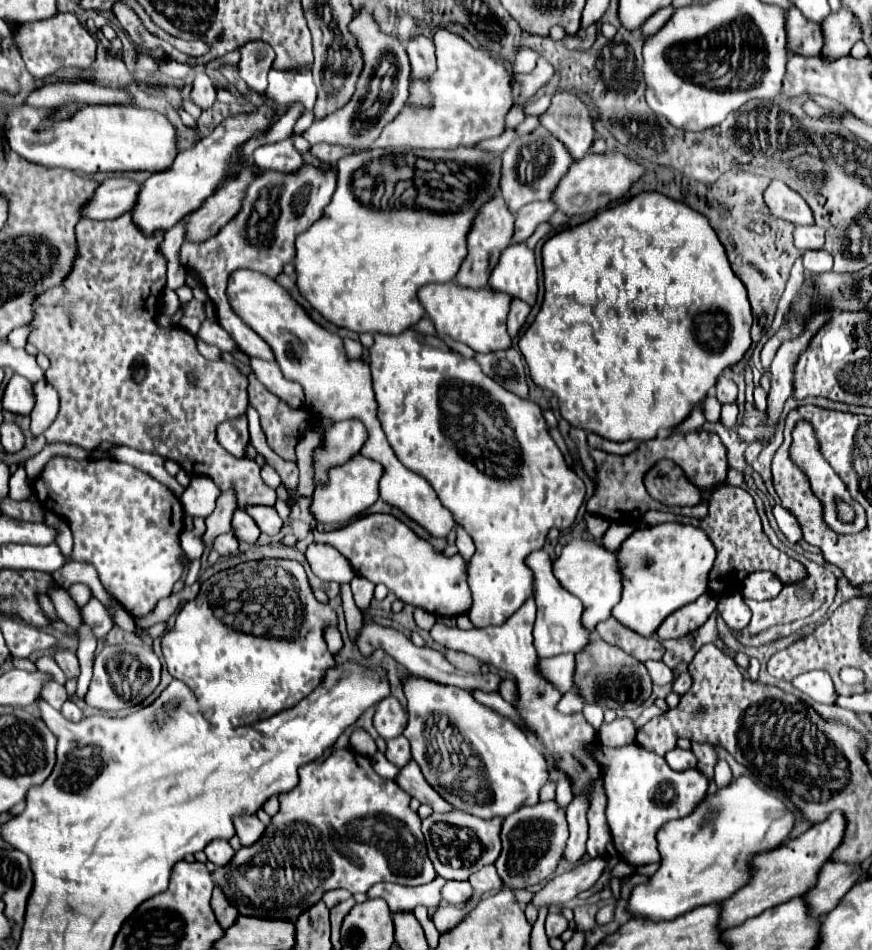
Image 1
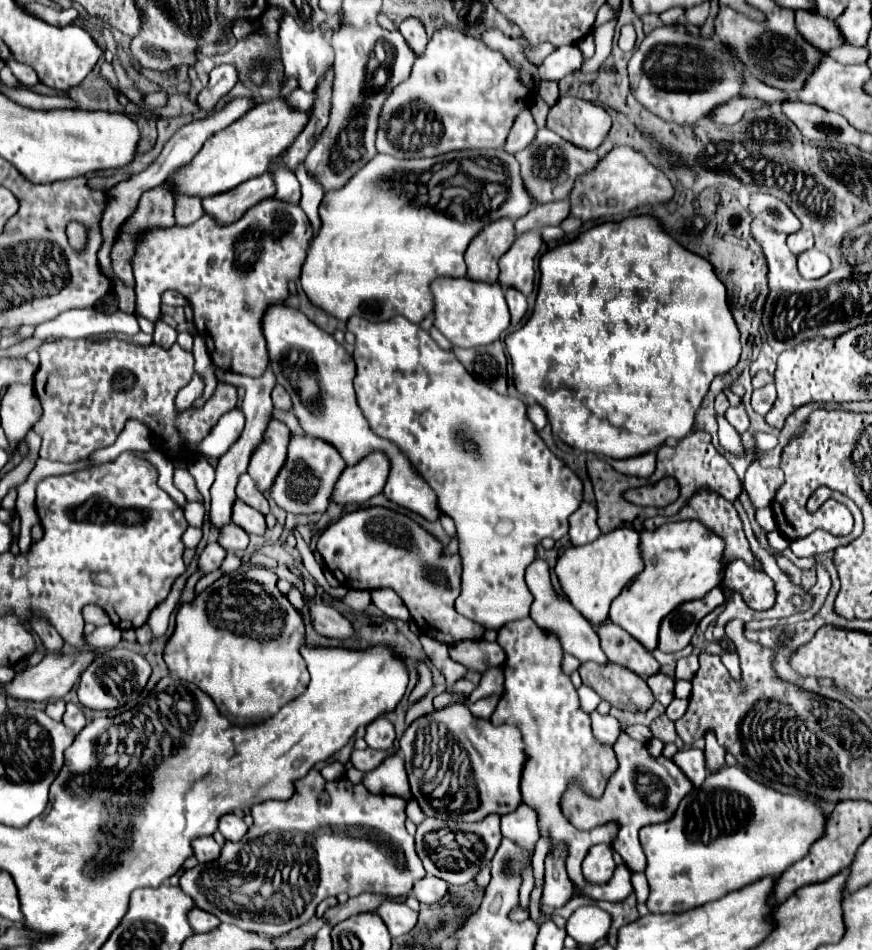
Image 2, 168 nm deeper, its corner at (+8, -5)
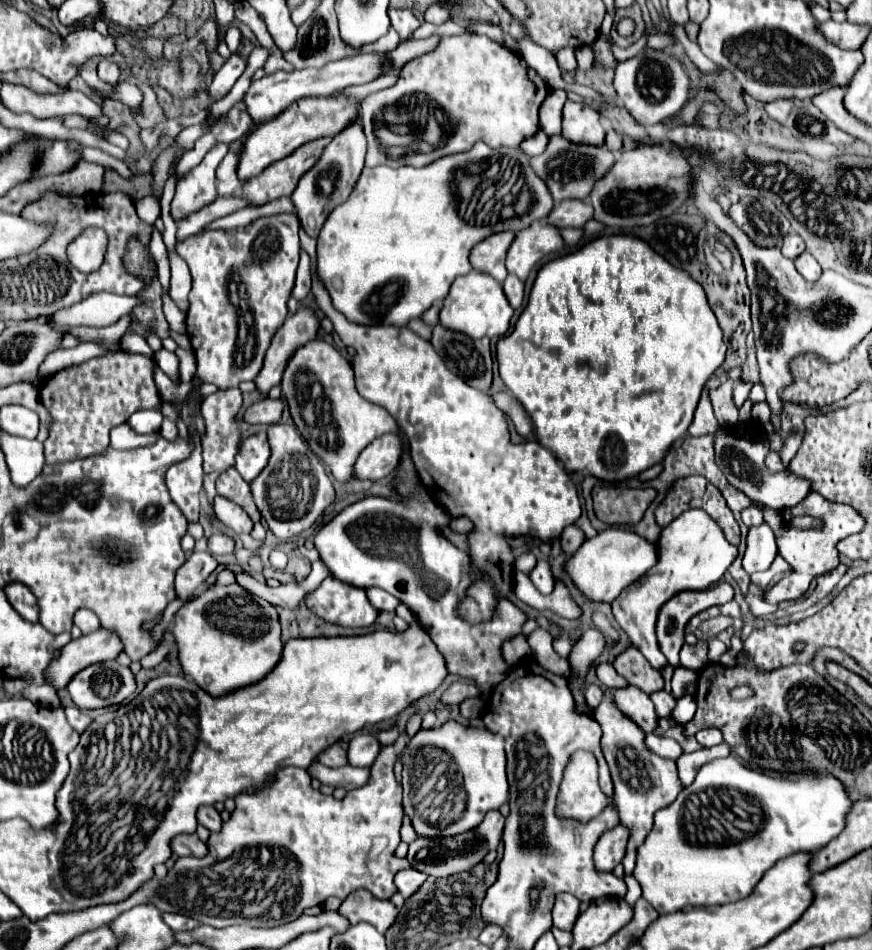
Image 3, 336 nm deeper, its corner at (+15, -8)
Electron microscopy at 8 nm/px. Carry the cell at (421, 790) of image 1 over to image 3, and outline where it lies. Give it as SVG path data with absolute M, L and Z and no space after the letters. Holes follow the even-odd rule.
M310 763L310 767L306 767L306 771L310 773L312 779L318 779L322 785L330 785L330 787L342 787L346 791L352 791L356 787L362 787L368 777L370 777L370 769L360 769L360 767L324 767L320 763Z

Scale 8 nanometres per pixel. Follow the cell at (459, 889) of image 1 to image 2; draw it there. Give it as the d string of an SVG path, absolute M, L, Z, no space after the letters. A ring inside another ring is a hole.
M425 876L423 880L415 882L413 894L423 904L435 904L435 902L439 902L447 894L447 888L449 888L447 882L439 880L435 876Z

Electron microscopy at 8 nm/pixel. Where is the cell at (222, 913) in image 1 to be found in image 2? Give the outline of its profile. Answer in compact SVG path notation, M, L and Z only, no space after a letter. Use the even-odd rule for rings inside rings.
M193 908L189 912L189 924L191 924L191 928L195 928L195 932L211 932L221 922L217 916L211 916L209 912L203 912L201 908Z

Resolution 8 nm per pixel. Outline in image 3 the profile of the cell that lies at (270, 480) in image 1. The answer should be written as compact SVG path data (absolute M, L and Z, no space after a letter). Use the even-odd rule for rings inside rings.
M266 433L250 435L242 441L240 453L236 457L236 469L242 475L242 479L250 483L266 467L268 457L270 457L270 447L268 447Z

